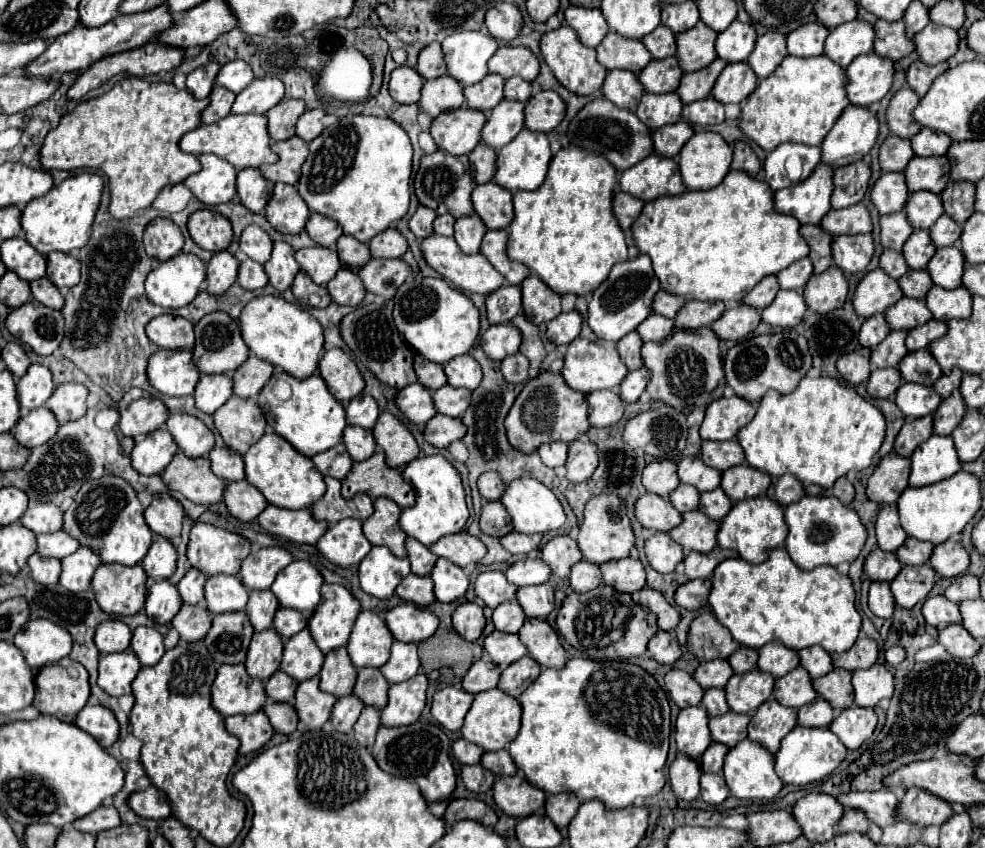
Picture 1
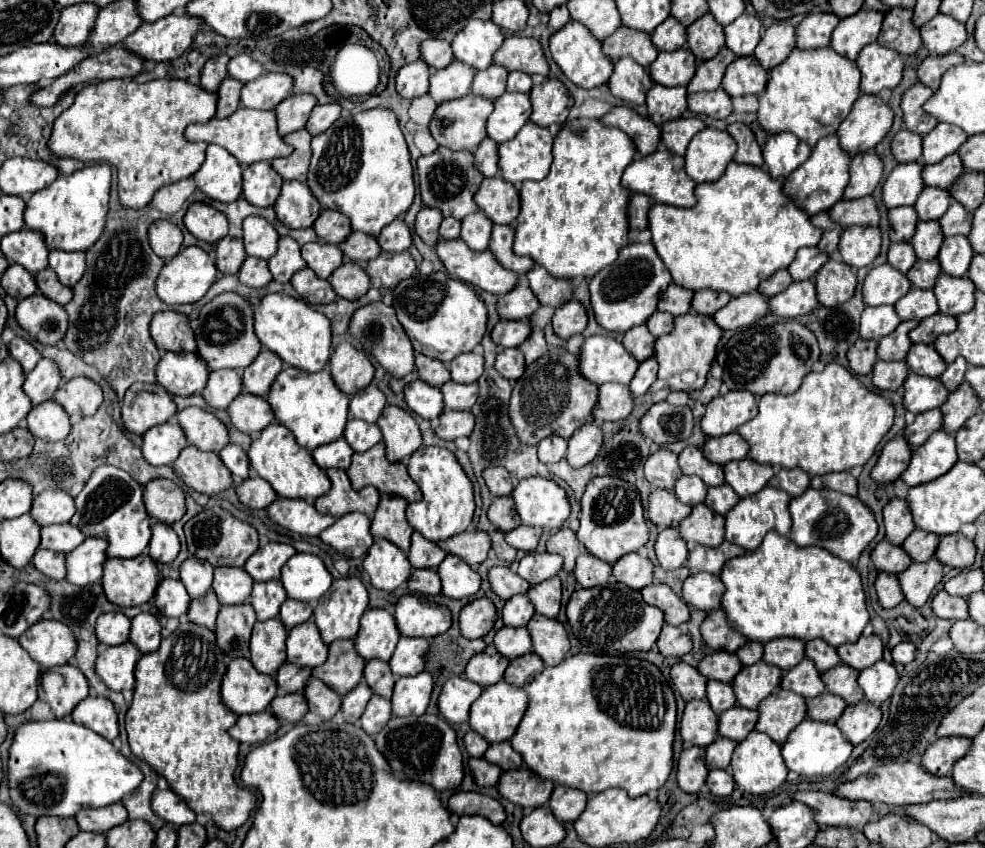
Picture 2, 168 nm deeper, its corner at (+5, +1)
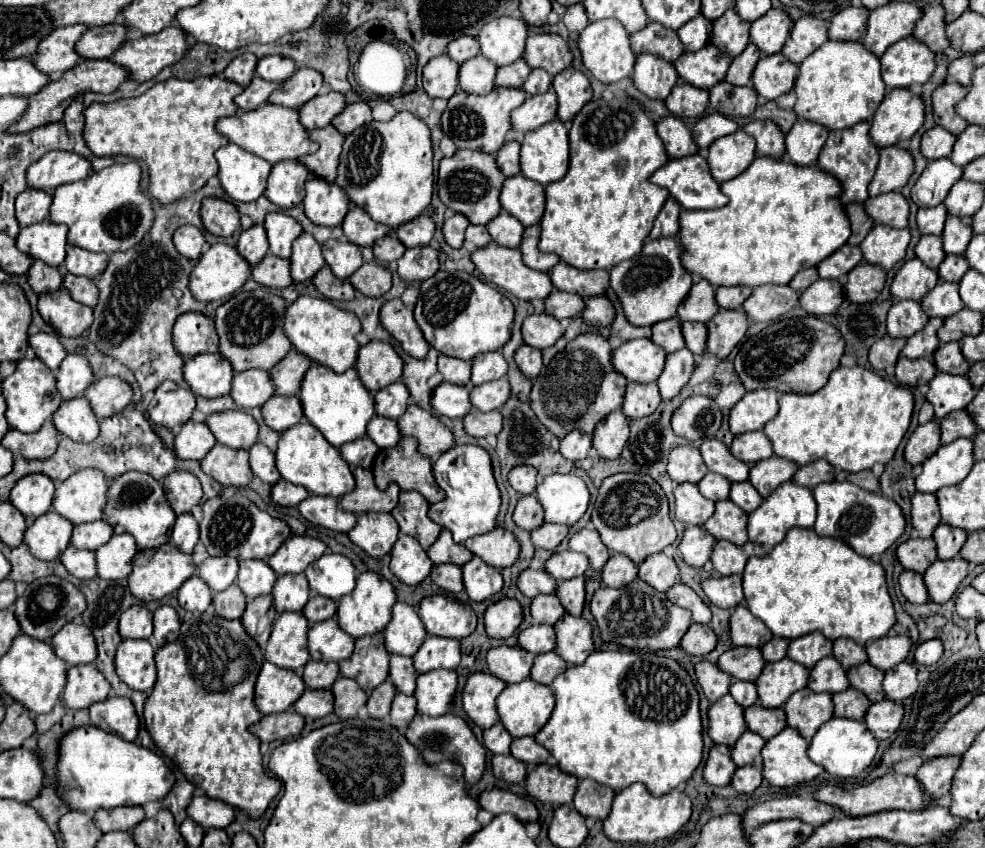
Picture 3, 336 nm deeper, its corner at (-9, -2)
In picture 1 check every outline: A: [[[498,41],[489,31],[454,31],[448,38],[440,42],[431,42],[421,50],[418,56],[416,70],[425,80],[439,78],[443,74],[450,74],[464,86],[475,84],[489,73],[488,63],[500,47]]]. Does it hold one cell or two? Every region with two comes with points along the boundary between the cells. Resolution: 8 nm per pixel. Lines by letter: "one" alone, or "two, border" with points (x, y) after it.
A: two, border (442, 43), (441, 48), (448, 73)

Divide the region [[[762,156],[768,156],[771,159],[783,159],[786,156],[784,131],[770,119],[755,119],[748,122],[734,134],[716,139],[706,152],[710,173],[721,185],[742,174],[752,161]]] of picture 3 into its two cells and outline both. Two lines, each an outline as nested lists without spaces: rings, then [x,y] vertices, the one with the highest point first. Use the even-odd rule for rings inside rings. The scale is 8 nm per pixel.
[[[755,119],[743,126],[742,130],[753,136],[756,142],[757,157],[783,159],[786,156],[785,135],[775,121],[770,119]]]
[[[738,129],[734,134],[716,139],[706,152],[710,173],[722,185],[733,180],[757,158],[753,136]]]

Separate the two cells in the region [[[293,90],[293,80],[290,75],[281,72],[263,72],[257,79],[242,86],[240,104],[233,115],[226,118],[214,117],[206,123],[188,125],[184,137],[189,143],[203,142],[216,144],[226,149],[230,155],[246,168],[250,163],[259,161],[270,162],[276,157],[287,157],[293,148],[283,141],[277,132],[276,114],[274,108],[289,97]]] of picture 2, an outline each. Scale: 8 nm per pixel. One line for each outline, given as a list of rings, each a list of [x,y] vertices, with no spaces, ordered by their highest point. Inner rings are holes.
[[[263,72],[257,79],[242,86],[240,104],[254,110],[274,110],[293,90],[290,75],[281,72]]]
[[[239,106],[238,110],[229,117],[214,117],[206,123],[188,125],[184,131],[184,137],[189,143],[203,142],[219,145],[233,155],[243,168],[250,163],[270,162],[270,159],[277,159],[276,157],[287,157],[293,150],[277,132],[275,111],[254,110],[242,106]]]

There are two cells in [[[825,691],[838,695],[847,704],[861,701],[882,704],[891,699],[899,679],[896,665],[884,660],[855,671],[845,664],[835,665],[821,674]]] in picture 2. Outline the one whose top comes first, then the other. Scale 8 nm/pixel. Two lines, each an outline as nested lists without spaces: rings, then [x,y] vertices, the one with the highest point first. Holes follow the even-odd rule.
[[[884,660],[858,672],[857,683],[863,694],[863,702],[882,704],[891,699],[899,679],[896,665]]]
[[[838,664],[821,674],[825,691],[838,695],[847,704],[856,704],[863,700],[863,694],[858,686],[858,672],[849,665]]]

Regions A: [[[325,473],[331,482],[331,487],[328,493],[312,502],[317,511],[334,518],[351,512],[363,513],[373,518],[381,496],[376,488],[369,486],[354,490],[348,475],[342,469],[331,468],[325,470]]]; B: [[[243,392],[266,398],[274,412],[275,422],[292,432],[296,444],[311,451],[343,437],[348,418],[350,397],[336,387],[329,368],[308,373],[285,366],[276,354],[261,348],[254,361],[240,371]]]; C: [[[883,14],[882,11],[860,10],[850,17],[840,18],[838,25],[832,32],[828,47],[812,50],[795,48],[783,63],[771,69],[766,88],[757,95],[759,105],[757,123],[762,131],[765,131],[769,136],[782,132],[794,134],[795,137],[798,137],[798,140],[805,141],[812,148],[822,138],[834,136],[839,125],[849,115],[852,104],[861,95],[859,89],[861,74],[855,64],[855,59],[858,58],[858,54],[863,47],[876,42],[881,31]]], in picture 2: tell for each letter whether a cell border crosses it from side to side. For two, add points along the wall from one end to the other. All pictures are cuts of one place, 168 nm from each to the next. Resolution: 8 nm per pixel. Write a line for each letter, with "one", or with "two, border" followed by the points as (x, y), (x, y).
A: one
B: two, border (284, 365), (273, 378), (266, 398)
C: two, border (829, 46), (841, 56), (846, 56), (854, 61)

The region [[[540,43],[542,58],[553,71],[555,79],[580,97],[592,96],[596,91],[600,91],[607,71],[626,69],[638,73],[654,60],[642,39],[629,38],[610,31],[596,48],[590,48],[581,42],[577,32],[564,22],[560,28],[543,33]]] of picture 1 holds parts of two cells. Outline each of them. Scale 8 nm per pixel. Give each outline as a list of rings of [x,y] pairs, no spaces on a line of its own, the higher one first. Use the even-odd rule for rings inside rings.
[[[563,22],[560,28],[543,33],[540,43],[542,58],[553,71],[555,79],[567,90],[585,97],[594,95],[603,87],[607,68],[597,61],[596,48],[590,48],[581,42],[579,35],[571,26]]]
[[[610,31],[596,46],[596,58],[607,70],[626,69],[641,72],[653,59],[642,39]]]

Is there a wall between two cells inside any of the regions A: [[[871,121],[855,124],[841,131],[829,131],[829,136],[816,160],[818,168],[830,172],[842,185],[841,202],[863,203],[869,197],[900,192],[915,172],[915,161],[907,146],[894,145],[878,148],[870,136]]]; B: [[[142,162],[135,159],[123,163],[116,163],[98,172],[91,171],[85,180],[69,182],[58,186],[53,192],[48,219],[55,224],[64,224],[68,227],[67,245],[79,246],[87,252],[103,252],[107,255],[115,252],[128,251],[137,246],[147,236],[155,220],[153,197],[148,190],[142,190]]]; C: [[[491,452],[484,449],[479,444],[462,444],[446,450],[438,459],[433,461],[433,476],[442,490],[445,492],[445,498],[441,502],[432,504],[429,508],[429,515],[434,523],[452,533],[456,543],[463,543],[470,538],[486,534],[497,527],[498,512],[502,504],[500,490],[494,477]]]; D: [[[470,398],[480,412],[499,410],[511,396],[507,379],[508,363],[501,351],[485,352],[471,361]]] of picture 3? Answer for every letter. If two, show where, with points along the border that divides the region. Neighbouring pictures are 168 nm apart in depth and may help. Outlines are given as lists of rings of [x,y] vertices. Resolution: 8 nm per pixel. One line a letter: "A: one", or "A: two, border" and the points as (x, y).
A: two, border (881, 149), (875, 172), (867, 185), (869, 196)
B: one
C: one
D: two, border (505, 376), (487, 381), (470, 386)

